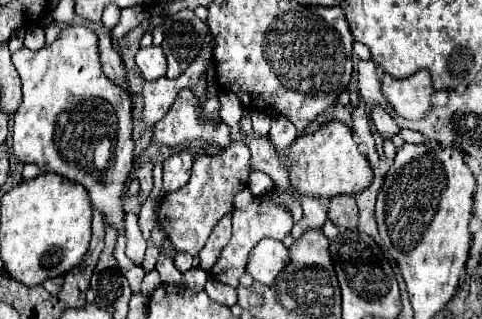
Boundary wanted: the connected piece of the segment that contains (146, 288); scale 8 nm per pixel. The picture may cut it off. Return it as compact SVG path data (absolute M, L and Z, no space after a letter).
M151 270L151 272L145 276L145 280L141 282L141 294L149 296L159 284L161 284L161 280L159 280L159 272L157 272L157 270Z

